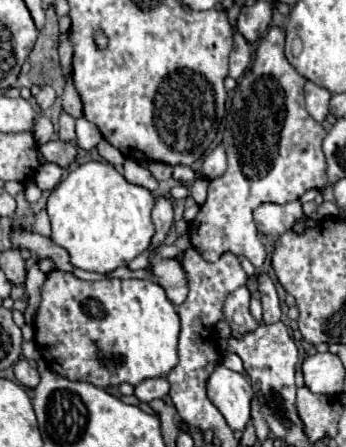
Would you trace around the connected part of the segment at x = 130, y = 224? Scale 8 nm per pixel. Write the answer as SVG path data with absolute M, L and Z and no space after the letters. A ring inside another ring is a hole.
M88 161L84 165L78 165L58 183L58 187L48 197L46 211L52 223L52 241L70 253L74 267L96 273L110 273L118 267L126 267L134 257L150 247L150 241L154 237L154 225L150 219L152 207L154 197L148 189L128 183L106 161Z

